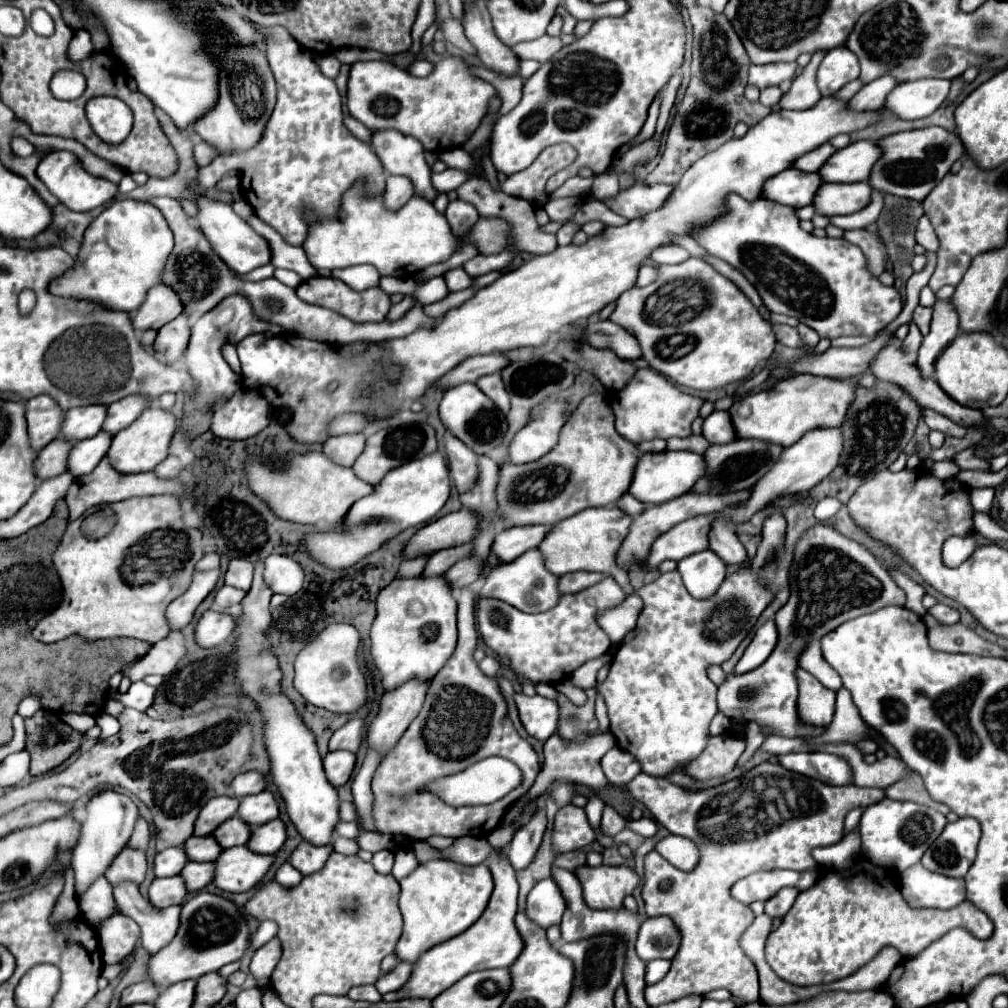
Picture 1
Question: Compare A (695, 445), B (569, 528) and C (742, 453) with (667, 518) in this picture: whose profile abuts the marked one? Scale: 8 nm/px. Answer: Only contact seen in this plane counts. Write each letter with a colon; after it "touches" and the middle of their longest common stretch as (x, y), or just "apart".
A: apart
B: touches (618, 549)
C: touches (717, 495)

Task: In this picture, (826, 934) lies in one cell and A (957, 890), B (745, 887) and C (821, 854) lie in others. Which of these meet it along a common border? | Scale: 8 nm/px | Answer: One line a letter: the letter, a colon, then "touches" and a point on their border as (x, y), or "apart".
A: touches (925, 907)
B: touches (813, 884)
C: touches (842, 869)

